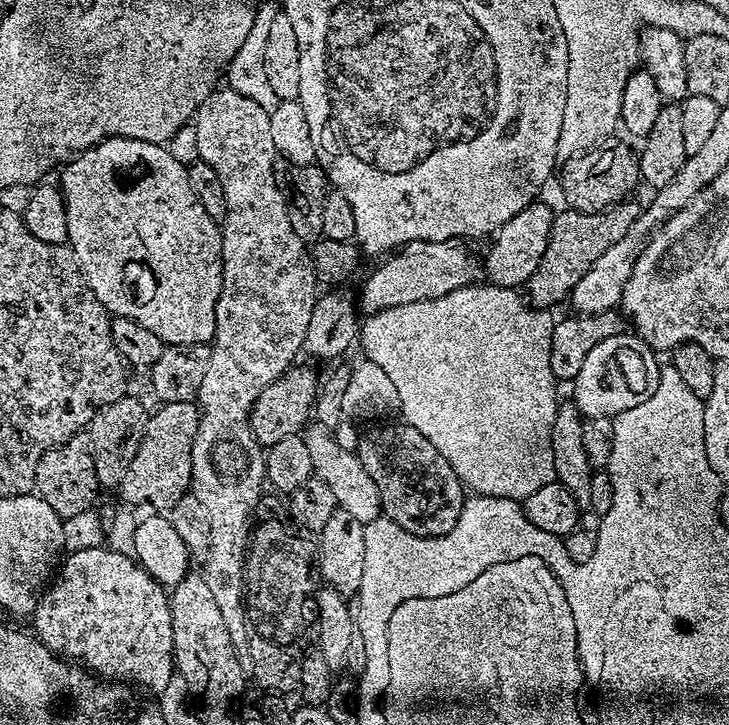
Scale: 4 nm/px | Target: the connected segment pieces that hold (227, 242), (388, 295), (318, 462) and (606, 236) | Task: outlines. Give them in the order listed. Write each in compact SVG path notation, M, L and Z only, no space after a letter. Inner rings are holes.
M220 86L197 106L194 117L196 133L198 134L198 154L200 159L213 167L218 181L222 184L223 193L226 194L226 214L222 221L222 266L224 267L222 278L224 279L224 289L222 289L218 298L216 335L210 341L210 351L198 395L200 425L198 426L198 434L192 447L192 486L190 492L191 495L198 498L198 502L202 502L202 507L210 513L212 549L207 554L208 572L206 571L206 579L210 586L210 591L213 592L216 599L218 610L222 610L222 618L226 621L226 628L230 630L232 644L237 650L247 649L248 646L250 629L248 627L248 609L244 603L244 593L246 591L244 566L248 558L250 533L254 527L252 511L255 510L256 503L260 500L260 491L266 488L266 473L264 471L266 452L262 445L256 441L256 436L252 432L252 408L258 402L262 390L266 390L266 386L270 386L270 382L274 382L283 372L293 367L295 360L292 359L298 354L301 355L304 339L306 338L306 330L310 330L310 314L314 314L314 306L318 299L318 291L316 292L318 281L316 279L316 271L312 265L312 253L309 245L304 244L302 238L298 238L298 234L294 234L294 226L290 226L290 214L288 213L285 189L281 185L280 188L276 185L276 176L272 173L276 168L276 164L278 165L278 153L274 146L274 138L270 134L270 118L268 114L269 112L262 106L258 106L258 102L254 102L253 99L243 96L227 86Z
M415 240L405 244L403 248L393 251L391 255L383 261L381 268L376 268L368 276L368 281L364 284L364 289L358 295L358 304L361 309L365 308L365 313L373 314L381 312L394 306L406 306L410 302L422 302L423 300L433 300L442 298L459 288L471 288L477 283L476 280L482 276L482 260L478 255L471 256L468 253L467 243L460 240L443 240L442 242L430 242L429 240Z
M319 422L309 423L303 437L310 450L315 479L330 486L336 499L336 507L346 510L352 518L365 525L378 519L382 514L382 498L378 494L378 486L374 486L374 478L366 474L366 466L362 466L359 455L341 448L333 436L333 429Z
M629 198L616 204L607 212L573 212L571 210L557 211L552 217L550 234L546 254L542 254L542 262L538 262L538 270L530 274L526 285L527 299L532 307L541 310L555 309L555 304L560 304L569 299L578 286L578 278L586 275L586 270L626 235L626 230L634 226L634 218L641 214L641 205L635 204L635 199Z

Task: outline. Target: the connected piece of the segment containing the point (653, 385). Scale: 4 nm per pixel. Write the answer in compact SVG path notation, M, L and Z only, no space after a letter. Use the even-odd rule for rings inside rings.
M617 334L606 338L606 342L598 342L586 354L586 362L582 362L582 370L578 370L571 385L571 399L581 416L614 418L626 410L634 410L634 406L642 406L658 390L662 364L656 361L656 356L654 349L635 334Z

